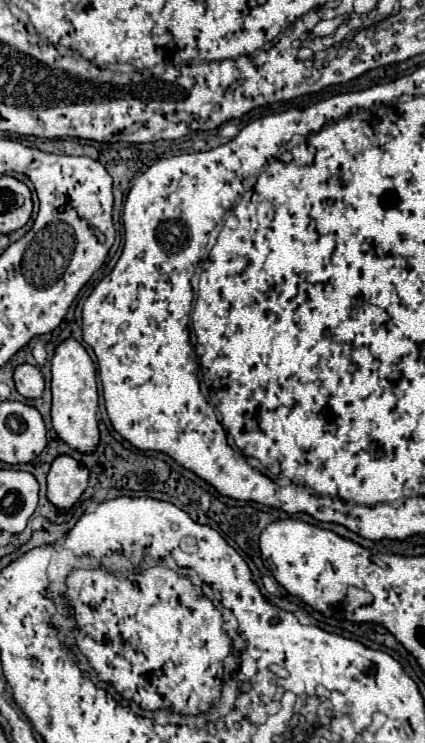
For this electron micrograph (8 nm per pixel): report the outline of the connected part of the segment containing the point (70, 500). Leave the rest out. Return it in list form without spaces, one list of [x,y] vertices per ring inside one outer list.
[[[59,454],[47,474],[47,498],[59,508],[71,508],[87,488],[89,470],[71,456]]]

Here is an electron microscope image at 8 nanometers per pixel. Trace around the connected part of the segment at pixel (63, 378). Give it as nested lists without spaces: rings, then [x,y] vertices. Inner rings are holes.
[[[67,338],[55,348],[51,360],[51,376],[53,376],[51,378],[51,394],[53,394],[51,420],[55,432],[71,448],[77,448],[81,452],[93,452],[99,442],[99,428],[97,428],[99,396],[97,396],[97,378],[95,378],[97,374],[91,356],[75,338]]]

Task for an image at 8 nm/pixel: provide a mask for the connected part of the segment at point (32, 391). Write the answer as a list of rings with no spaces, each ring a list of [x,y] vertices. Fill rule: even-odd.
[[[31,364],[17,366],[13,372],[13,380],[15,380],[17,392],[25,398],[39,398],[43,394],[45,382],[37,366],[31,366]]]

